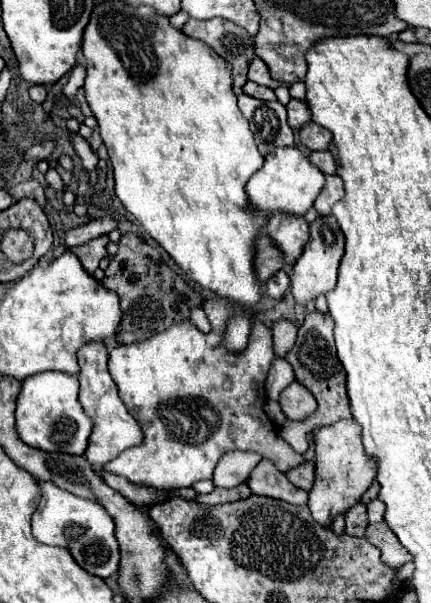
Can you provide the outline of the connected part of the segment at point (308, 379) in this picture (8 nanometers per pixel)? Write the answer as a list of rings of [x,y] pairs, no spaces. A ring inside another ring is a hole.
[[[320,312],[308,314],[304,324],[298,328],[298,338],[296,338],[294,348],[286,354],[286,360],[294,368],[296,380],[304,384],[318,400],[318,410],[310,418],[304,418],[300,422],[286,420],[278,430],[278,434],[300,454],[308,450],[306,448],[308,432],[312,432],[314,428],[338,422],[342,418],[350,418],[350,406],[348,406],[348,396],[346,396],[346,372],[338,360],[332,330],[334,330],[334,322],[330,314],[320,314]]]

